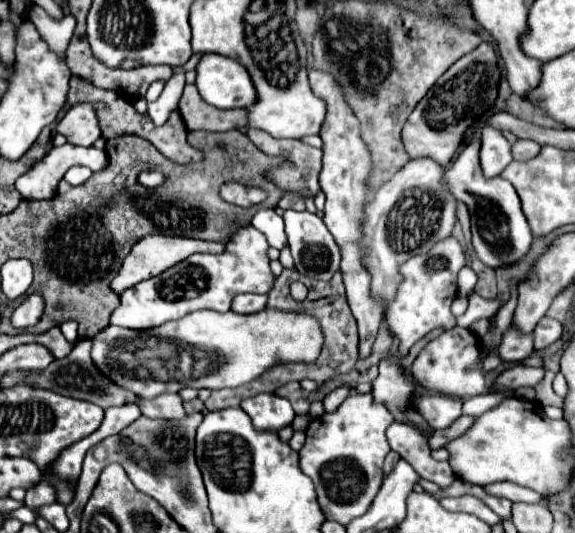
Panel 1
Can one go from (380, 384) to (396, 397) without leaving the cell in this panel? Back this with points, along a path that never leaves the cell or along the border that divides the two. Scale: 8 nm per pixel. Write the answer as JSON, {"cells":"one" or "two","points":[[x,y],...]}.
{"cells":"one","points":[[391,386]]}

